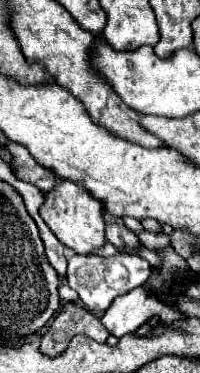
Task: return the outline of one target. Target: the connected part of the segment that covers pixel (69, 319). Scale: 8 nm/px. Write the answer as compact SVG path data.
M68 302L44 332L40 340L40 352L48 356L60 356L76 332L90 332L90 338L94 338L96 342L106 342L106 338L110 336L98 316L84 310L82 304Z

